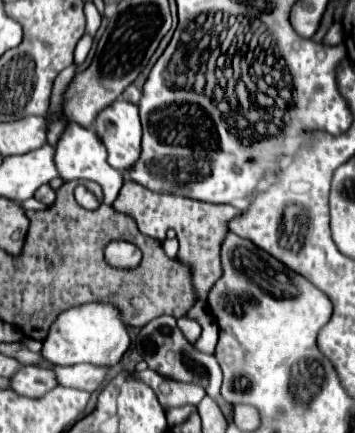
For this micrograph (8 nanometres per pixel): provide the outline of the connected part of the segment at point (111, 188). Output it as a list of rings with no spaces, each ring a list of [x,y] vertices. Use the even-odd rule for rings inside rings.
[[[68,123],[68,127],[64,129],[58,145],[56,145],[56,157],[54,161],[58,163],[58,173],[64,181],[72,181],[72,179],[90,179],[96,181],[106,197],[106,203],[112,203],[122,187],[122,173],[118,173],[118,169],[112,169],[108,165],[108,151],[100,139],[98,133],[94,133],[94,129],[86,129],[80,127],[78,123]]]

